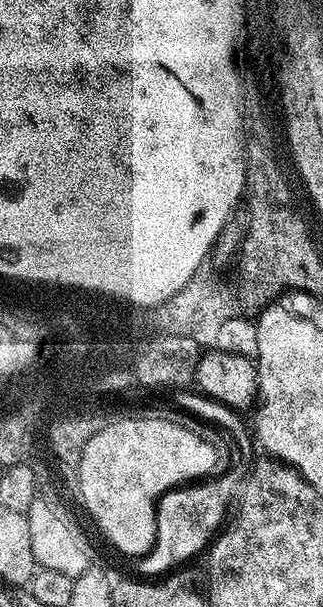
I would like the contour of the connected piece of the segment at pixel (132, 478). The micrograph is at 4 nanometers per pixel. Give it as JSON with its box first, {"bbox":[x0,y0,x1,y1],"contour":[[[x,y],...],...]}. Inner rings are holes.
{"bbox":[82,419,217,556],"contour":[[[123,419],[95,432],[87,440],[87,448],[82,449],[82,500],[88,517],[97,521],[115,549],[142,556],[156,540],[157,504],[162,496],[182,484],[212,475],[217,465],[215,448],[187,428]]]}

